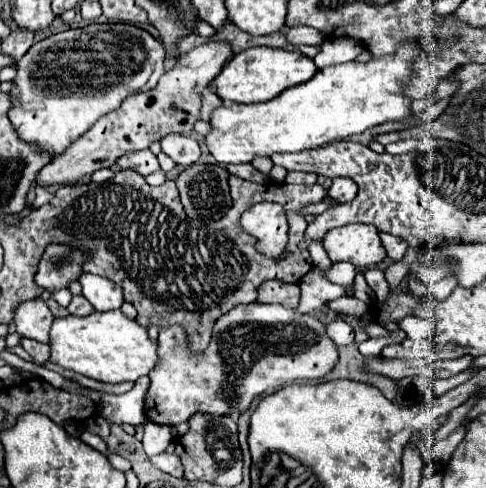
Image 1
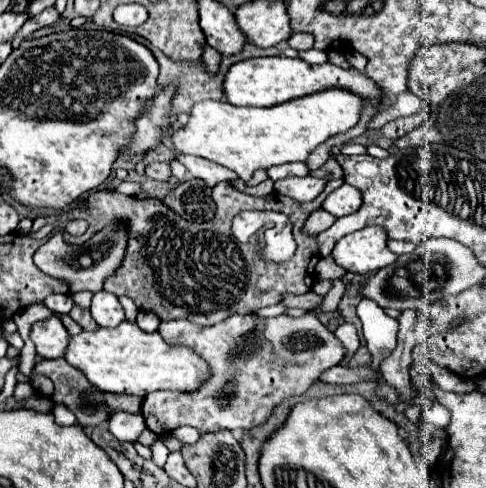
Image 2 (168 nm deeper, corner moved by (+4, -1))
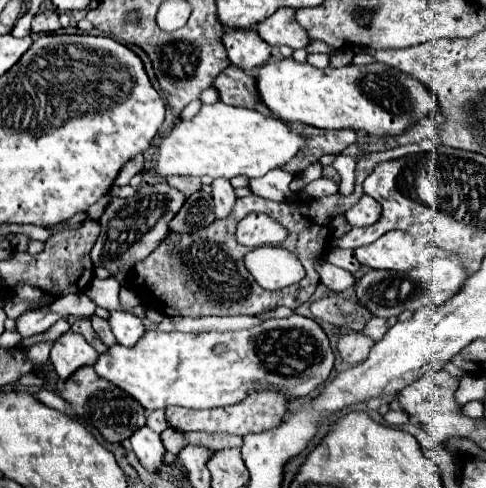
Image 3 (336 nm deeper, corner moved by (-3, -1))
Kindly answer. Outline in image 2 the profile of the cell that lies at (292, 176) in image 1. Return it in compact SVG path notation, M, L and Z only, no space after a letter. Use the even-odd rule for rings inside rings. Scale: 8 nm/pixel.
M306 175L306 177L288 177L282 181L276 181L274 189L276 193L302 203L302 201L314 201L324 191L324 185L326 185L326 179Z

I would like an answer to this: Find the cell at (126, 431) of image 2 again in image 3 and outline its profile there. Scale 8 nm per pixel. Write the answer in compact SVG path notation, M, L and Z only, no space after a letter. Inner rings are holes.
M141 427L129 437L129 443L131 443L135 455L139 457L139 461L143 463L143 467L147 467L149 471L161 469L165 447L155 431L151 431L149 427Z

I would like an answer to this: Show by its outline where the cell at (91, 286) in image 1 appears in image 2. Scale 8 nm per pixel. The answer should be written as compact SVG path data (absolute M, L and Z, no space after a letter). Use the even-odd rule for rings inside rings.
M98 291L98 293L94 293L90 311L92 311L94 321L96 321L100 327L114 329L114 327L118 327L118 325L124 321L124 309L122 309L118 297L112 295L112 293L108 293L108 291Z

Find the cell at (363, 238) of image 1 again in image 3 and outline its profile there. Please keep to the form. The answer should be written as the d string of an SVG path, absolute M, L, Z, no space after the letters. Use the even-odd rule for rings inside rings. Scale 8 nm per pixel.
M389 231L375 243L355 249L355 257L361 265L371 269L407 271L419 263L415 241L403 231Z

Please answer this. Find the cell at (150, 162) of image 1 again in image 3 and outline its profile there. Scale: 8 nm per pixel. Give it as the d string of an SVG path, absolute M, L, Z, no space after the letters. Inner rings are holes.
M167 177L167 183L179 189L183 195L191 195L201 187L201 181L197 177Z

